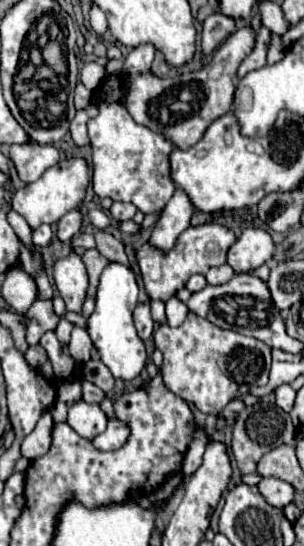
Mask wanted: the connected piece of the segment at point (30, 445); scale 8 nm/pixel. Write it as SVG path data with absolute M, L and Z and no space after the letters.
M45 412L41 416L41 422L37 422L35 430L21 444L23 458L27 458L31 462L31 460L47 454L51 448L51 442L53 442L53 420L51 420L51 414Z

